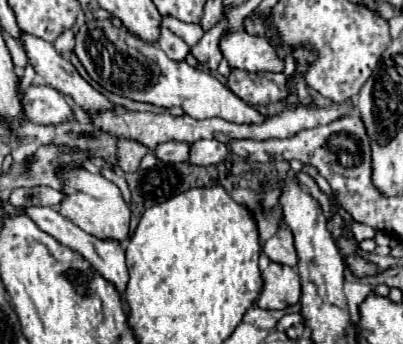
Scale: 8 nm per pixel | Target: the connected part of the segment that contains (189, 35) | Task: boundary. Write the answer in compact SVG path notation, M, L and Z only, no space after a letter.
M164 17L162 23L164 23L164 27L168 27L172 33L176 33L178 37L182 37L190 47L196 45L196 43L200 41L202 33L204 33L204 31L200 29L200 25L194 25L194 23L182 23L182 21L172 19L172 17Z

